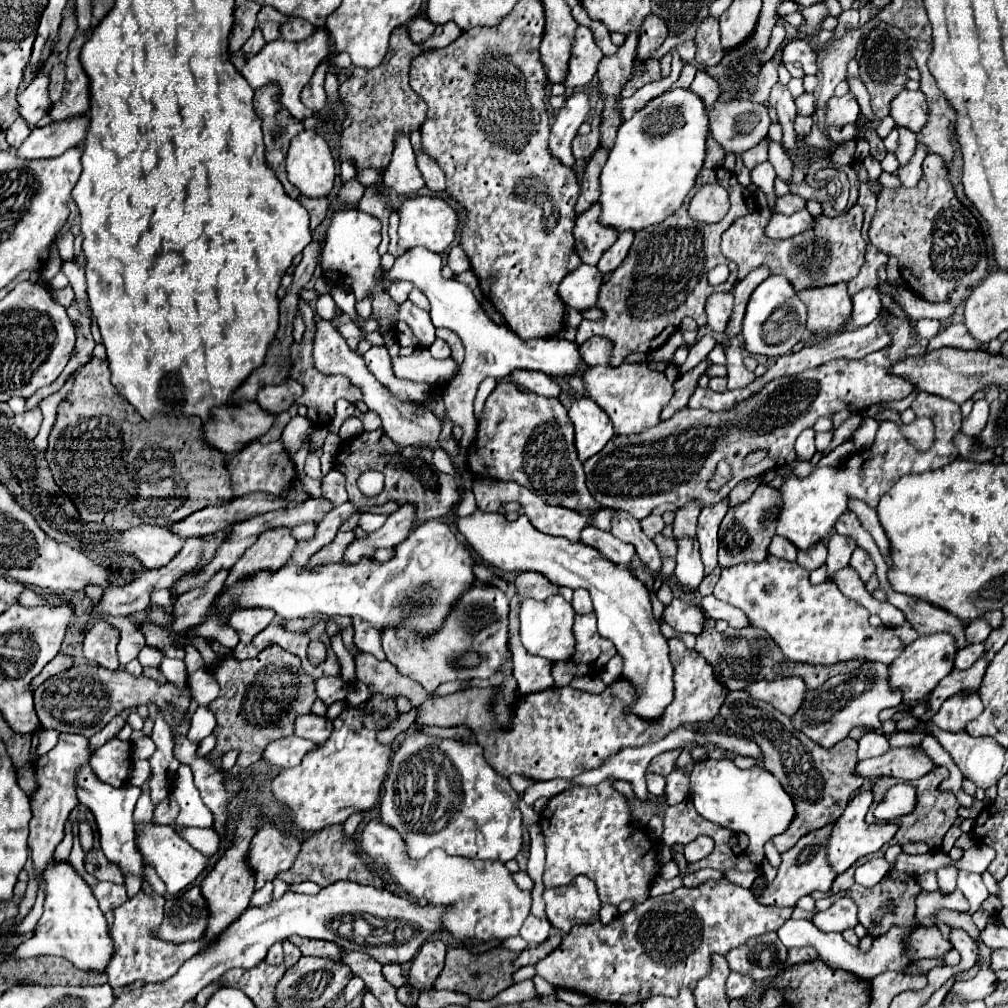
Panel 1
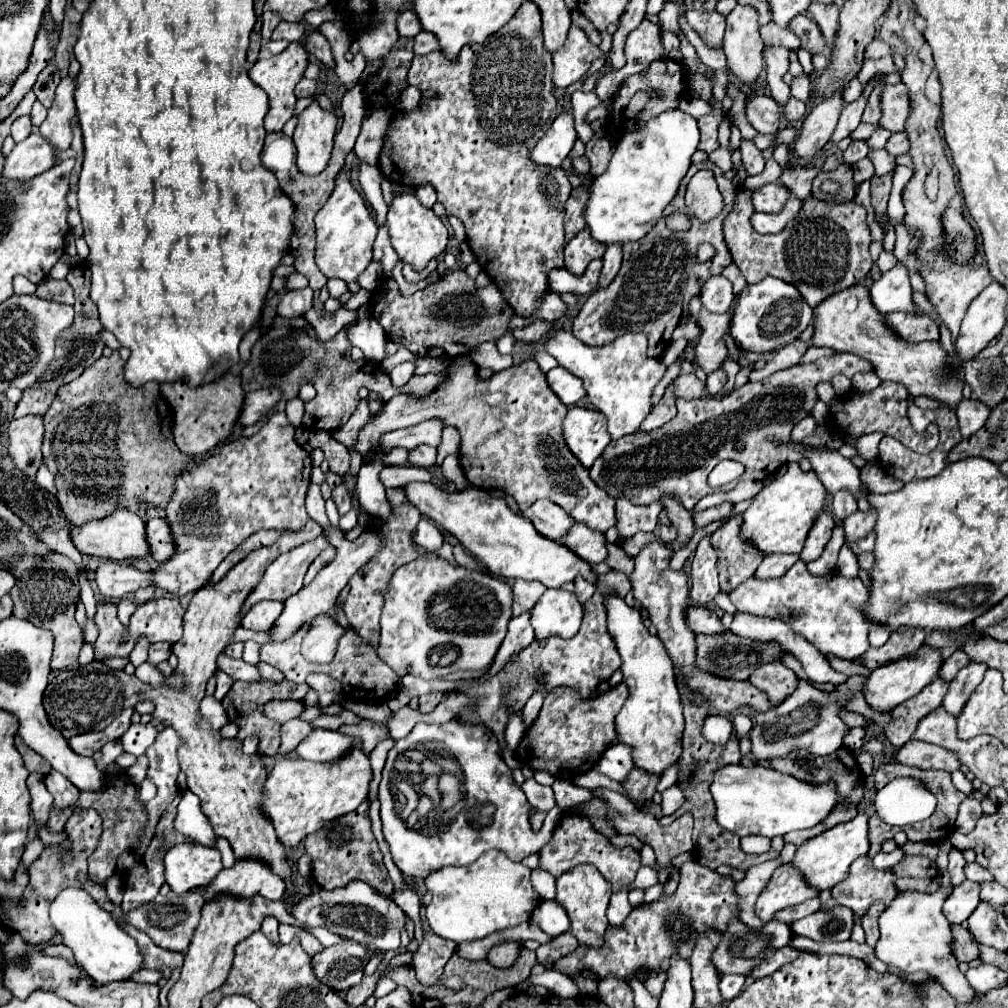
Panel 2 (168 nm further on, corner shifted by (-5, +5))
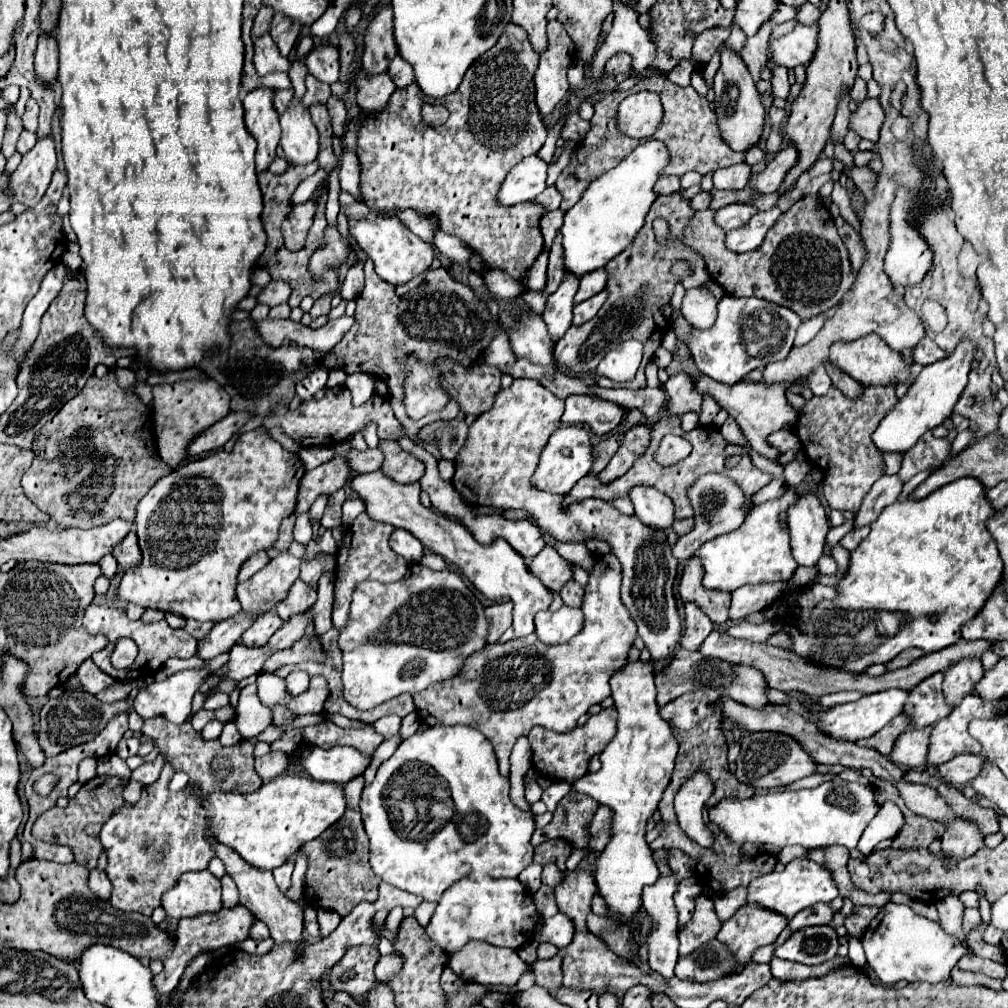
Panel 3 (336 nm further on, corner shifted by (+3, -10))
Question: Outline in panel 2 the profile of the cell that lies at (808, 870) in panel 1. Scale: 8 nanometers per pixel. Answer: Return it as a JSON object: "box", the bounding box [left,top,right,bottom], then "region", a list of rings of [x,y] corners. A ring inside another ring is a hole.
{"box":[755,863,819,923],"region":[[[783,863],[775,869],[769,885],[759,895],[755,913],[763,923],[767,923],[771,921],[775,911],[803,903],[817,895],[819,889],[811,887],[803,877],[803,873],[793,863]]]}

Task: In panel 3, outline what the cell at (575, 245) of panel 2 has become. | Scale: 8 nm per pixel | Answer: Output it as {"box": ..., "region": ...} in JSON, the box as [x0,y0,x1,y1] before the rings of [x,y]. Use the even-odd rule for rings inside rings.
{"box":[543,276,579,344],"region":[[[567,276],[563,278],[563,284],[559,286],[557,292],[553,292],[547,298],[547,306],[543,310],[543,320],[547,324],[551,342],[555,344],[559,340],[559,336],[563,336],[563,332],[567,332],[567,328],[571,326],[571,310],[573,310],[573,296],[579,288],[579,280],[575,280],[575,276]]]}

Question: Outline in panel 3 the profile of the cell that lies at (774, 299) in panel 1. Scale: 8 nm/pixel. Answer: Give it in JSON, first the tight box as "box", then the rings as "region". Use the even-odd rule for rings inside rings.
{"box":[687,296,801,386],"region":[[[723,296],[717,304],[715,324],[707,330],[691,328],[687,346],[699,372],[721,384],[733,386],[751,370],[783,360],[793,348],[793,338],[799,324],[801,318],[785,306],[777,306],[759,298]]]}

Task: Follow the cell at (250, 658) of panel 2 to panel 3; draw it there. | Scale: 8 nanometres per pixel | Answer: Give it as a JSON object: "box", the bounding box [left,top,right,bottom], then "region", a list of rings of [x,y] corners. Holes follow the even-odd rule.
{"box":[235,684,273,738],"region":[[[251,684],[243,688],[239,696],[239,706],[235,714],[235,726],[241,732],[241,736],[253,738],[261,734],[269,724],[273,722],[273,714],[269,708],[265,708],[257,696],[257,686]]]}

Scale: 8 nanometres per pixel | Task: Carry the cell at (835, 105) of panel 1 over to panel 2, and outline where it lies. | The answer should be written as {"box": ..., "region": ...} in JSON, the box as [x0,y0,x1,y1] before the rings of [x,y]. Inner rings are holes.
{"box":[791,95,845,159],"region":[[[833,95],[823,99],[809,111],[809,115],[803,121],[805,125],[801,127],[799,137],[791,145],[793,155],[797,159],[811,159],[831,139],[843,107],[845,107],[843,97]]]}

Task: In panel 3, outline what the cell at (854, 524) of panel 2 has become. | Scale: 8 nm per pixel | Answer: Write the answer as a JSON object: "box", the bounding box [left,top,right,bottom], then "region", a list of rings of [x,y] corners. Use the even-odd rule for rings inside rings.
{"box":[855,476,903,526],"region":[[[881,476],[873,484],[869,494],[865,496],[865,500],[857,512],[857,518],[855,518],[855,526],[865,526],[865,524],[875,522],[883,508],[897,502],[901,488],[903,488],[903,482],[899,480],[899,476]]]}

